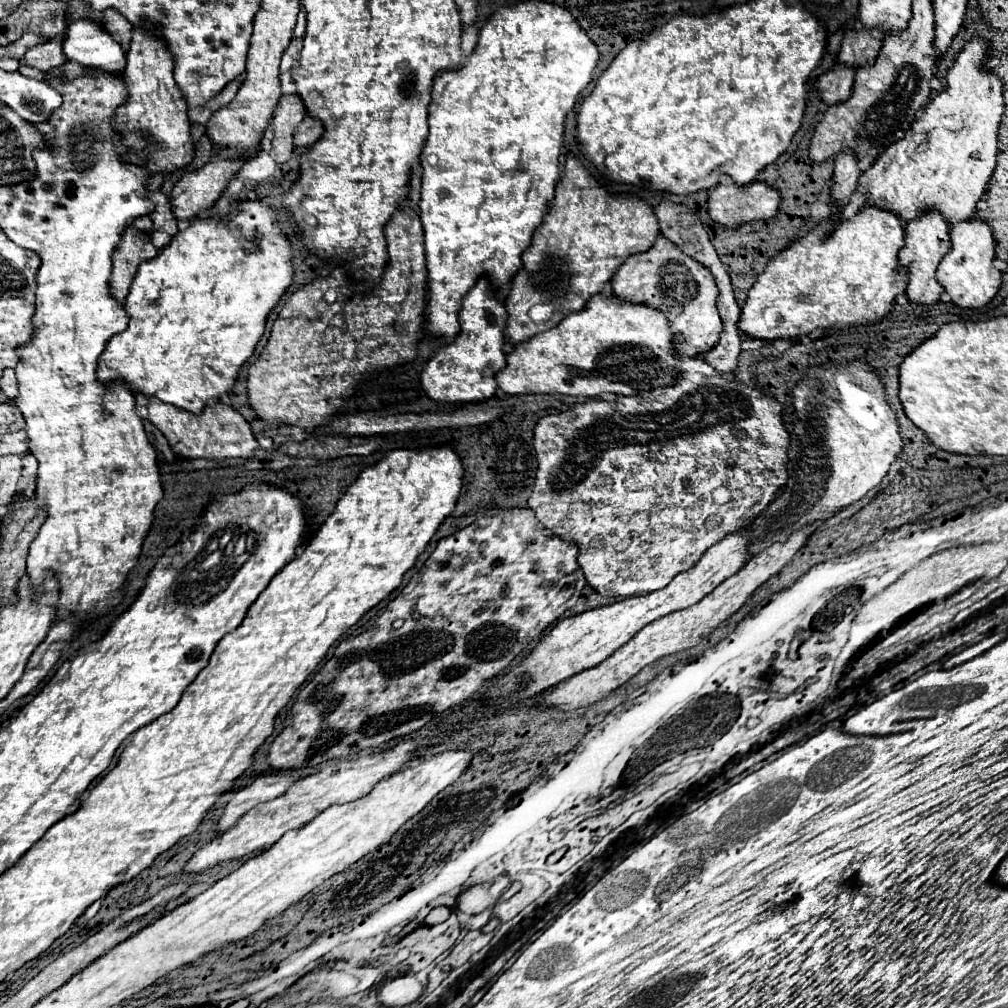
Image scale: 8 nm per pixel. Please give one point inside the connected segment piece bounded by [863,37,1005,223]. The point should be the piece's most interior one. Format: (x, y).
(946, 159)

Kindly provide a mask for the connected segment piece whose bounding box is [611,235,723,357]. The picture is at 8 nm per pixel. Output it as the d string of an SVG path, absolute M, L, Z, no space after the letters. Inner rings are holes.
M657 237L655 245L647 253L631 255L625 265L613 277L611 283L613 297L621 301L645 303L665 311L669 323L673 323L673 335L681 335L681 341L673 345L673 355L677 357L697 357L711 351L721 337L721 319L717 311L717 285L713 275L701 267L697 261L681 253L681 249L665 239Z

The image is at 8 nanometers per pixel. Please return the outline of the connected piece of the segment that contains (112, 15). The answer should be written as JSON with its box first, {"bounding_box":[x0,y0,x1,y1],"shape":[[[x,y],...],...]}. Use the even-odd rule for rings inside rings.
{"bounding_box":[105,9,131,53],"shape":[[[113,9],[105,11],[105,23],[107,23],[107,31],[111,33],[111,37],[121,45],[121,49],[127,53],[129,51],[129,43],[131,43],[131,23],[125,23],[125,17]]]}

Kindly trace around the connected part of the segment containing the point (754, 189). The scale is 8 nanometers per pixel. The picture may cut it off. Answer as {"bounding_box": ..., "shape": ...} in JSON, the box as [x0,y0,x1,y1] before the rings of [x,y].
{"bounding_box":[707,179,781,229],"shape":[[[725,179],[725,181],[721,181],[717,187],[713,187],[709,191],[707,211],[709,211],[709,217],[717,225],[723,225],[725,229],[737,229],[743,223],[771,219],[777,213],[777,209],[779,209],[779,201],[781,201],[781,195],[775,189],[771,189],[765,183],[761,183],[761,181],[749,183],[745,187],[737,187],[733,181]]]}

